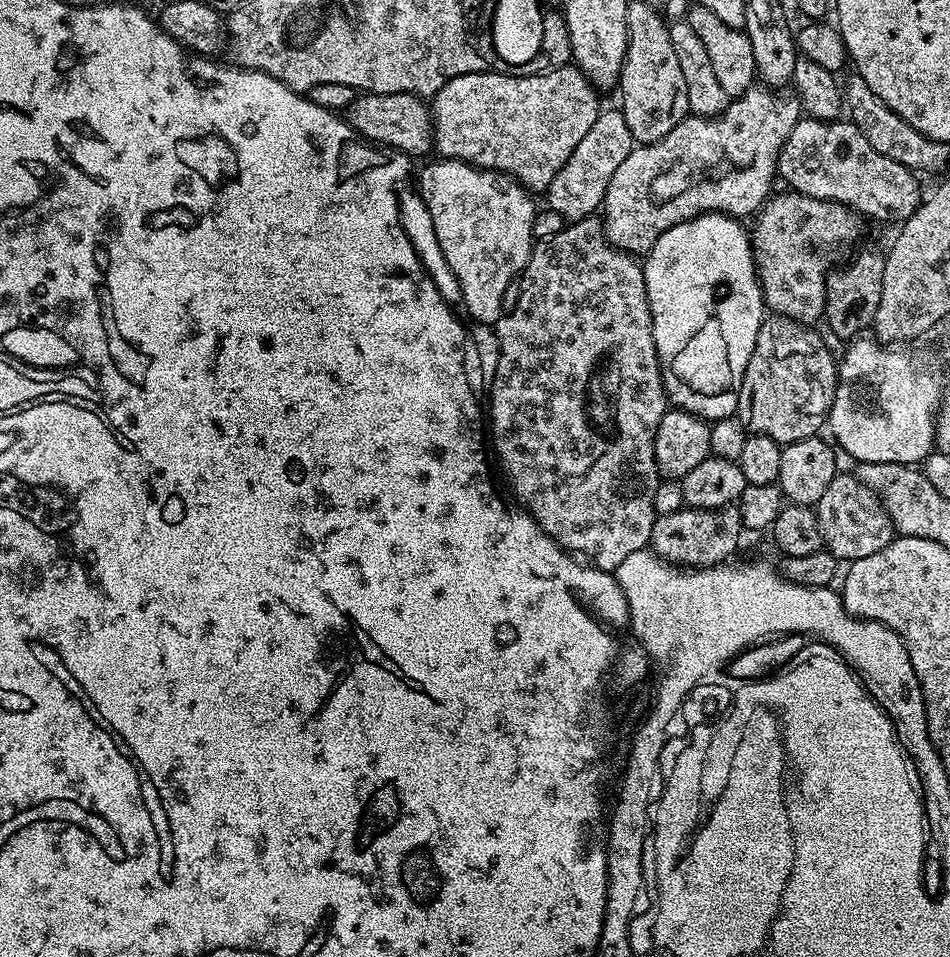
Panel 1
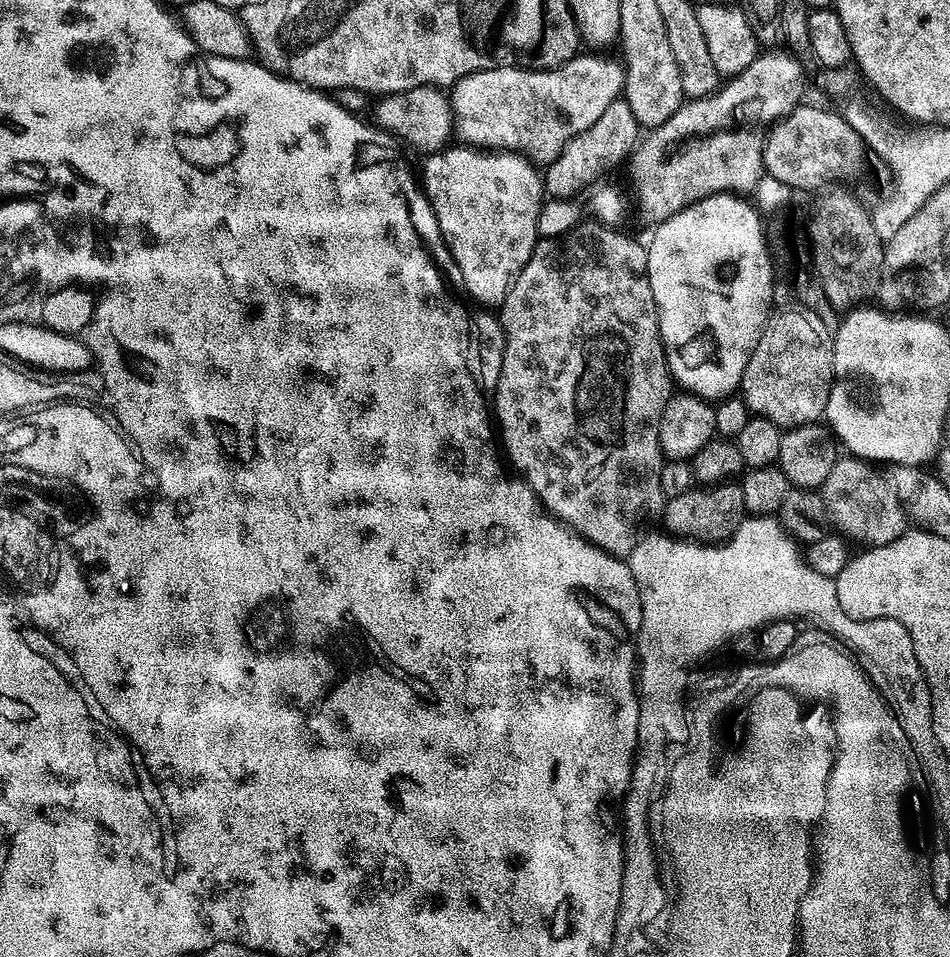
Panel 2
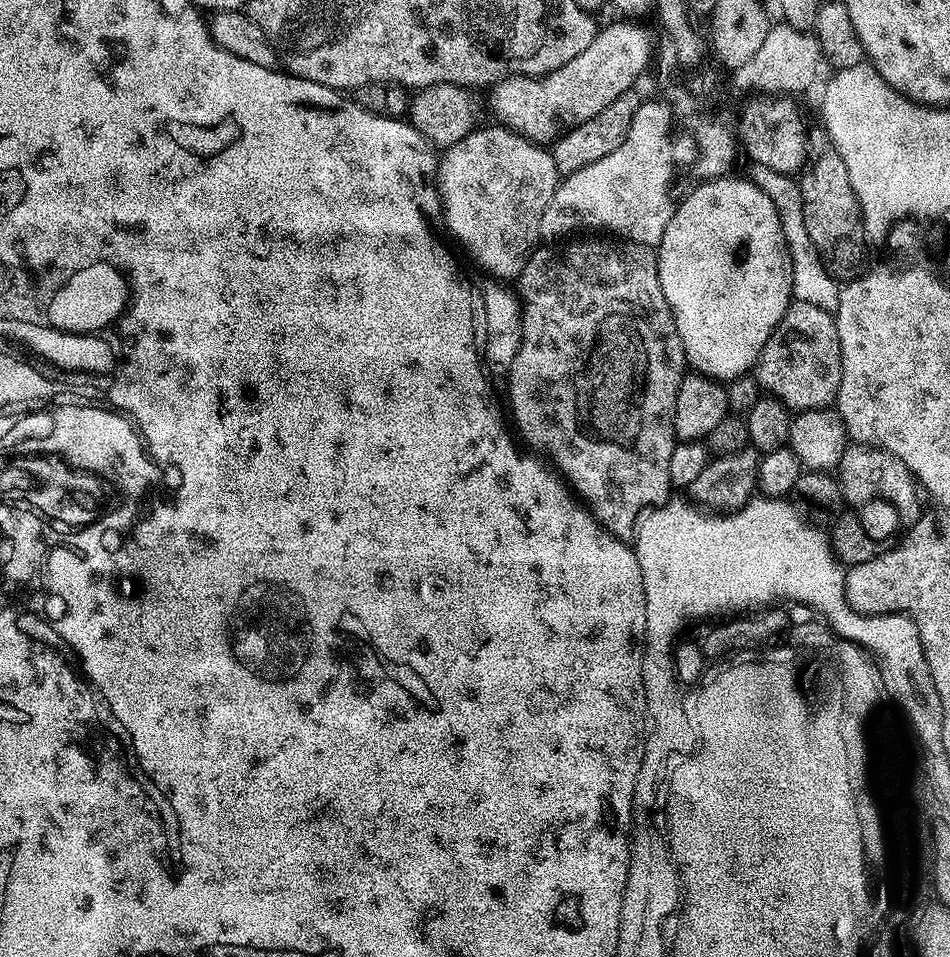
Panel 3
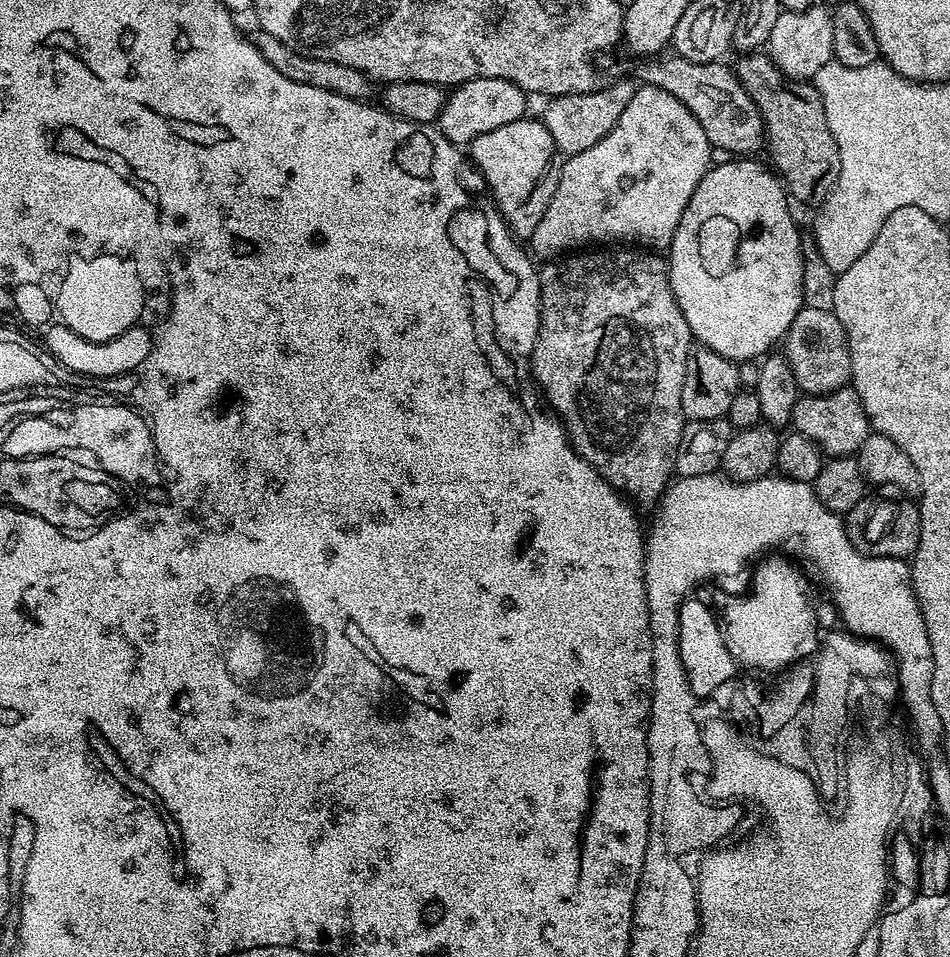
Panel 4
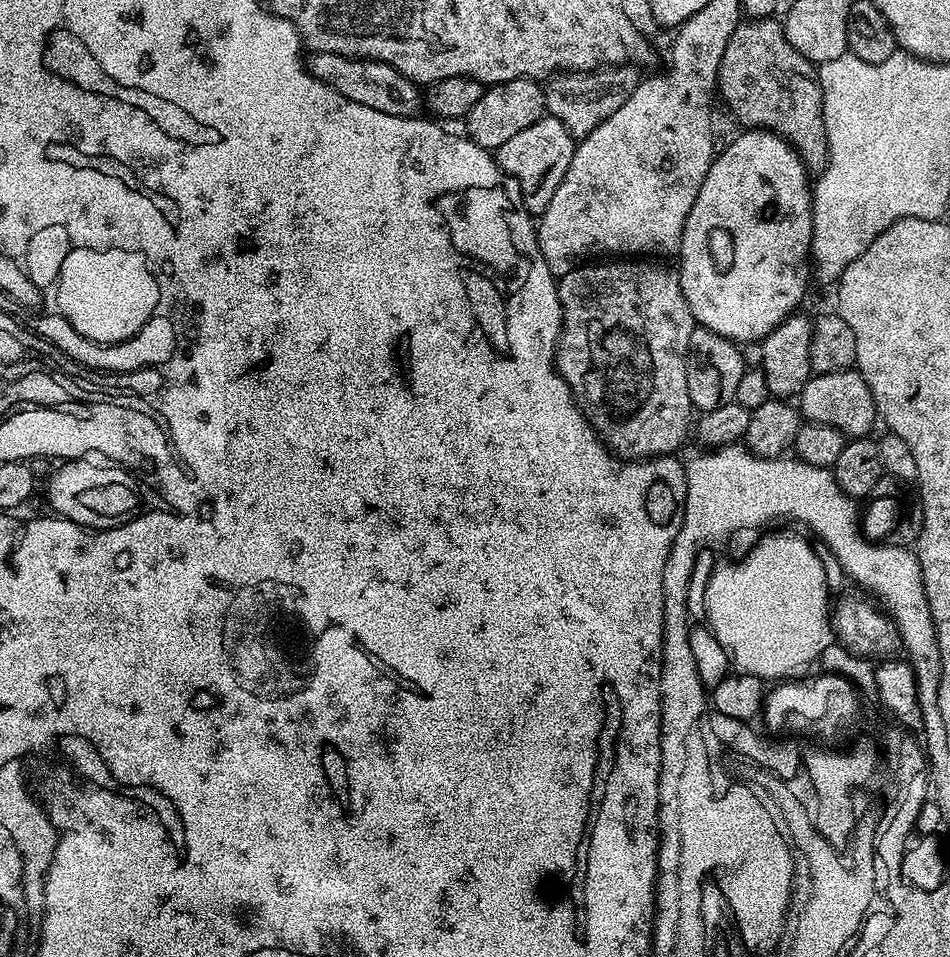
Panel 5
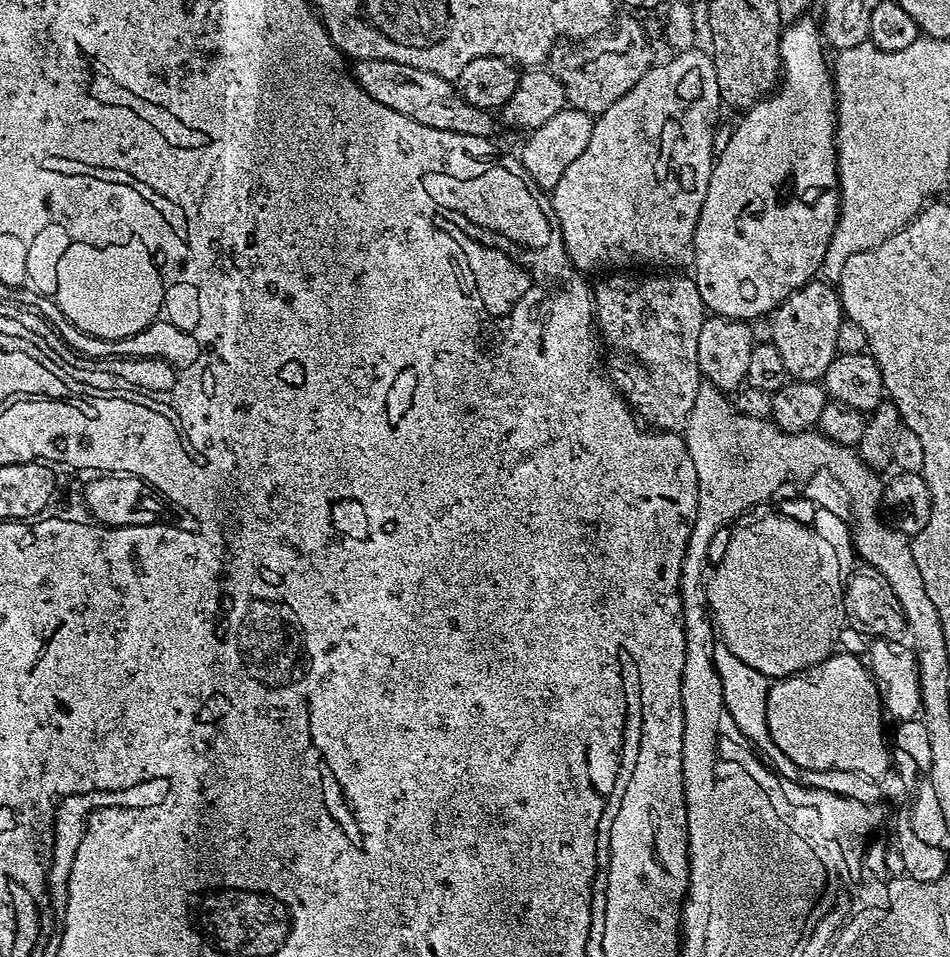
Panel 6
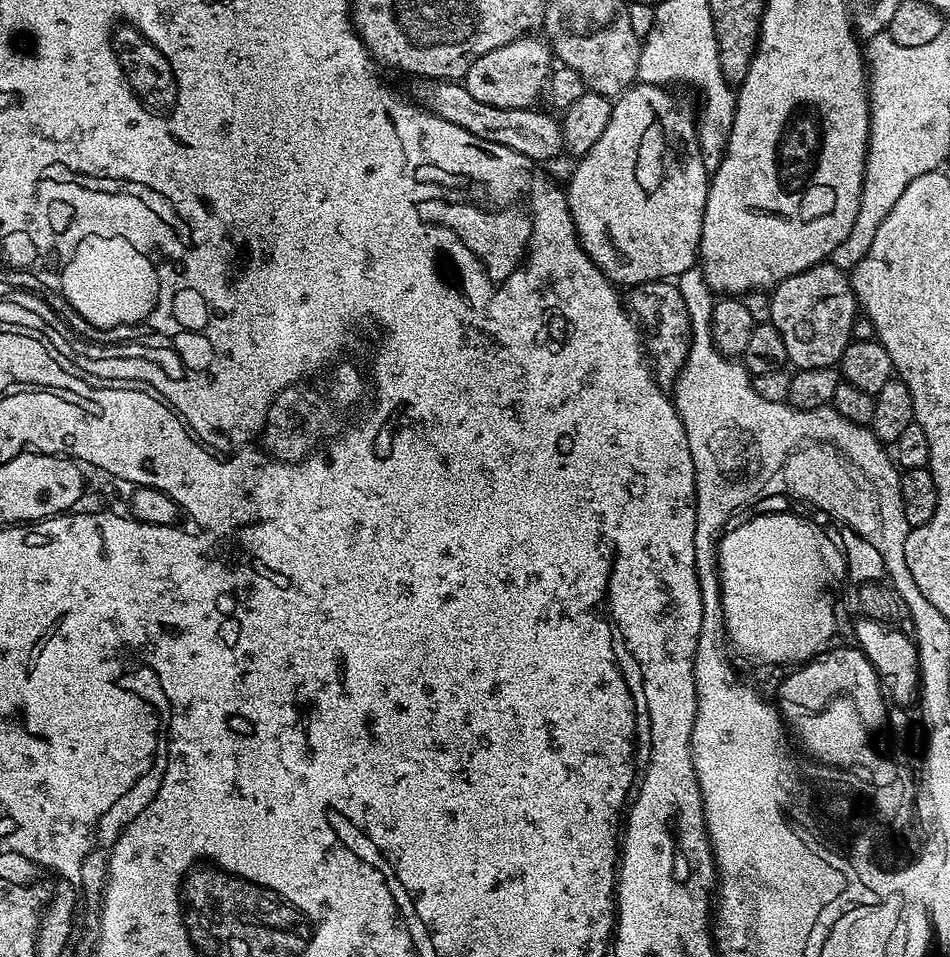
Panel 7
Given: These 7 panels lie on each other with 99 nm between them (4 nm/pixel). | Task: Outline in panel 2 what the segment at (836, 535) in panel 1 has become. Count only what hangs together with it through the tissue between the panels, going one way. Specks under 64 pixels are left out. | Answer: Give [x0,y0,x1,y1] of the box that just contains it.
[822,454,910,548]

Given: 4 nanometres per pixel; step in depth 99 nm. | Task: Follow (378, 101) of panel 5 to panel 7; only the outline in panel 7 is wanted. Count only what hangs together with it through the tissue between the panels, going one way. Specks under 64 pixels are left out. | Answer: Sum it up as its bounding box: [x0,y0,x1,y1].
[411,78,565,162]

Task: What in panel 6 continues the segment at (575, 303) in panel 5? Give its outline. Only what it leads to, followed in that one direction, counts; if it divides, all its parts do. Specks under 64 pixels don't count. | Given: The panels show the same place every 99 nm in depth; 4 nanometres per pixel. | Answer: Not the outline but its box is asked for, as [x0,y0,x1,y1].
[594,274,706,433]

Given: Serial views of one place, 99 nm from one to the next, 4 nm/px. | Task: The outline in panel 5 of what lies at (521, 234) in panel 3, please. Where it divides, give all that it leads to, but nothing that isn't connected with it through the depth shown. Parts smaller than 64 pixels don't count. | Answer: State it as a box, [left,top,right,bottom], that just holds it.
[494,115,577,214]

